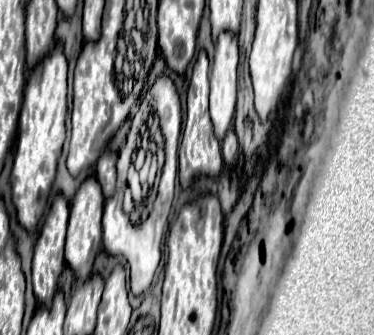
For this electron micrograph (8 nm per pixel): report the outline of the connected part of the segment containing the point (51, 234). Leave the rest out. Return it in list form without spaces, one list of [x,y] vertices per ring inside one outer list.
[[[63,196],[53,200],[45,226],[41,228],[33,256],[33,290],[41,306],[51,306],[59,276],[65,268],[63,246],[69,220],[69,202]]]

